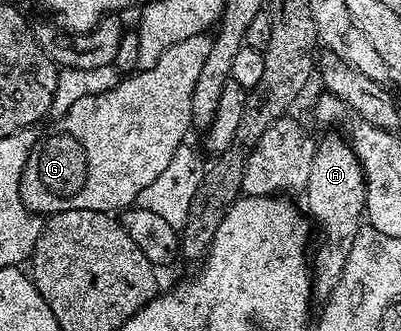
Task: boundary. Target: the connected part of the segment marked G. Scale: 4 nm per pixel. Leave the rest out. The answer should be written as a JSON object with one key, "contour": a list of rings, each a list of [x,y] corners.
{"contour":[[[198,33],[194,37],[186,37],[186,41],[168,43],[153,67],[137,70],[132,73],[137,75],[129,79],[121,78],[109,91],[78,97],[66,112],[65,131],[56,131],[45,139],[44,136],[37,138],[32,152],[28,154],[20,178],[24,208],[35,215],[47,217],[70,209],[116,213],[133,206],[142,189],[161,176],[175,151],[187,140],[184,138],[192,127],[194,81],[198,81],[198,73],[210,54],[212,38],[211,34]]]}

